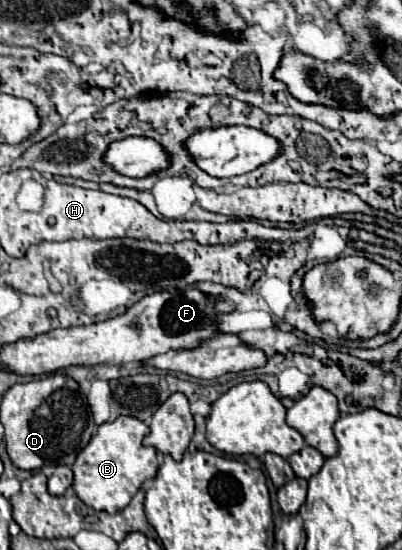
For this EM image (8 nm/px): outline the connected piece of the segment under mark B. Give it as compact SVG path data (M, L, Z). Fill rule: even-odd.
M119 416L113 422L105 422L97 428L73 464L71 488L83 504L93 510L115 514L129 504L129 500L147 478L153 478L157 474L157 450L153 446L143 446L145 434L149 434L149 426L145 426L135 416Z

